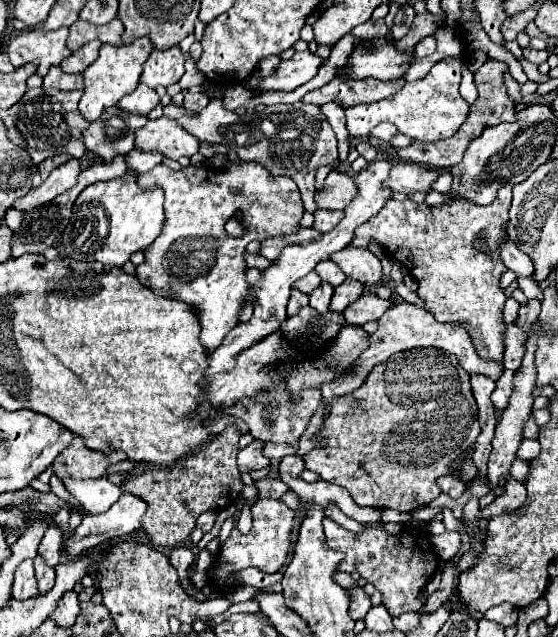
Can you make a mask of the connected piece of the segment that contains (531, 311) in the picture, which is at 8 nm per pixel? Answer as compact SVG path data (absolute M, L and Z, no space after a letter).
M537 299L529 301L525 307L521 307L517 325L519 325L523 331L529 331L529 329L531 329L531 323L535 323L537 317L539 317L539 309L541 309L541 305L539 305Z

